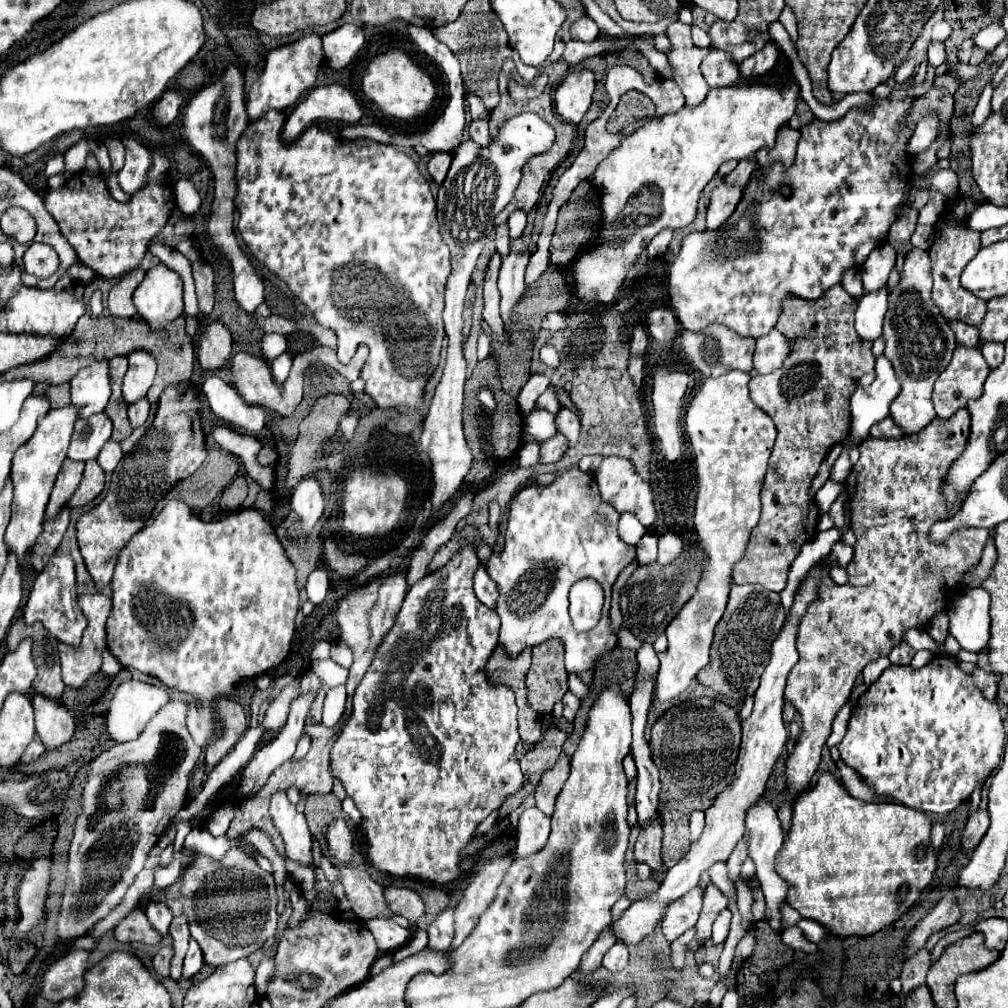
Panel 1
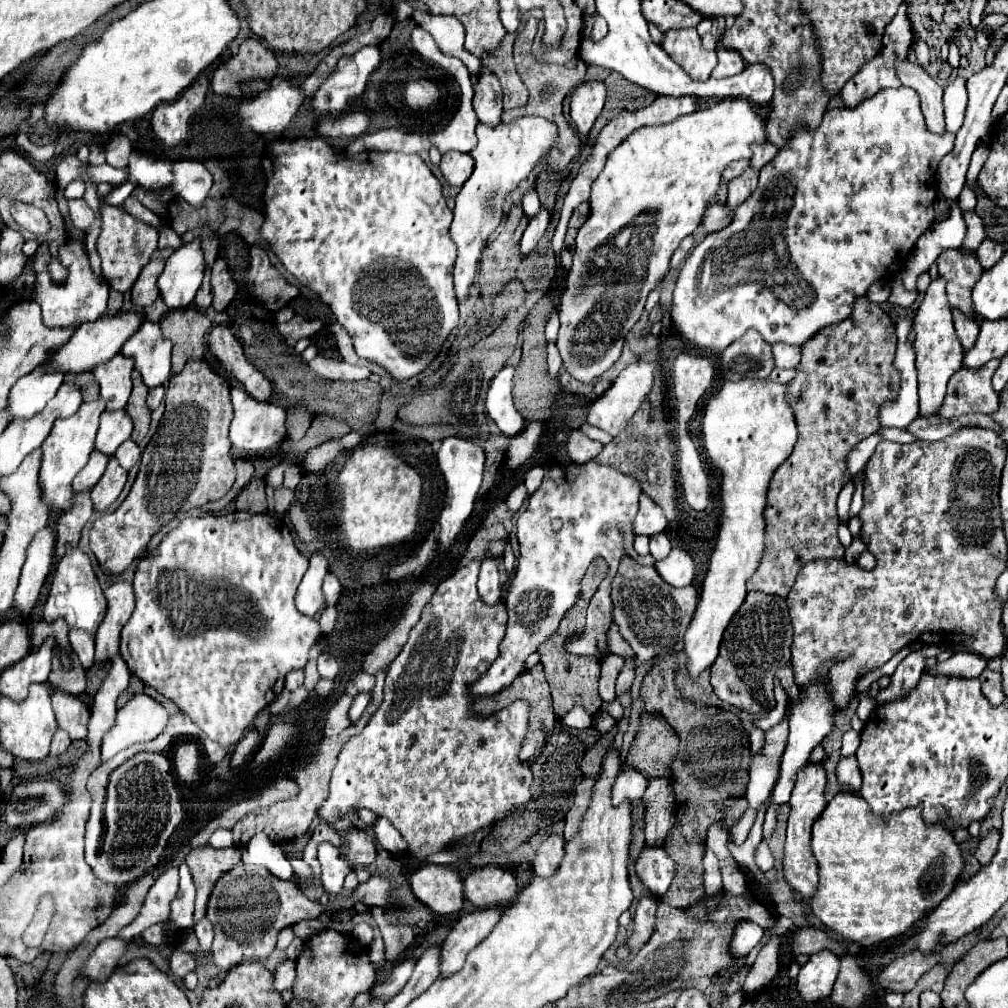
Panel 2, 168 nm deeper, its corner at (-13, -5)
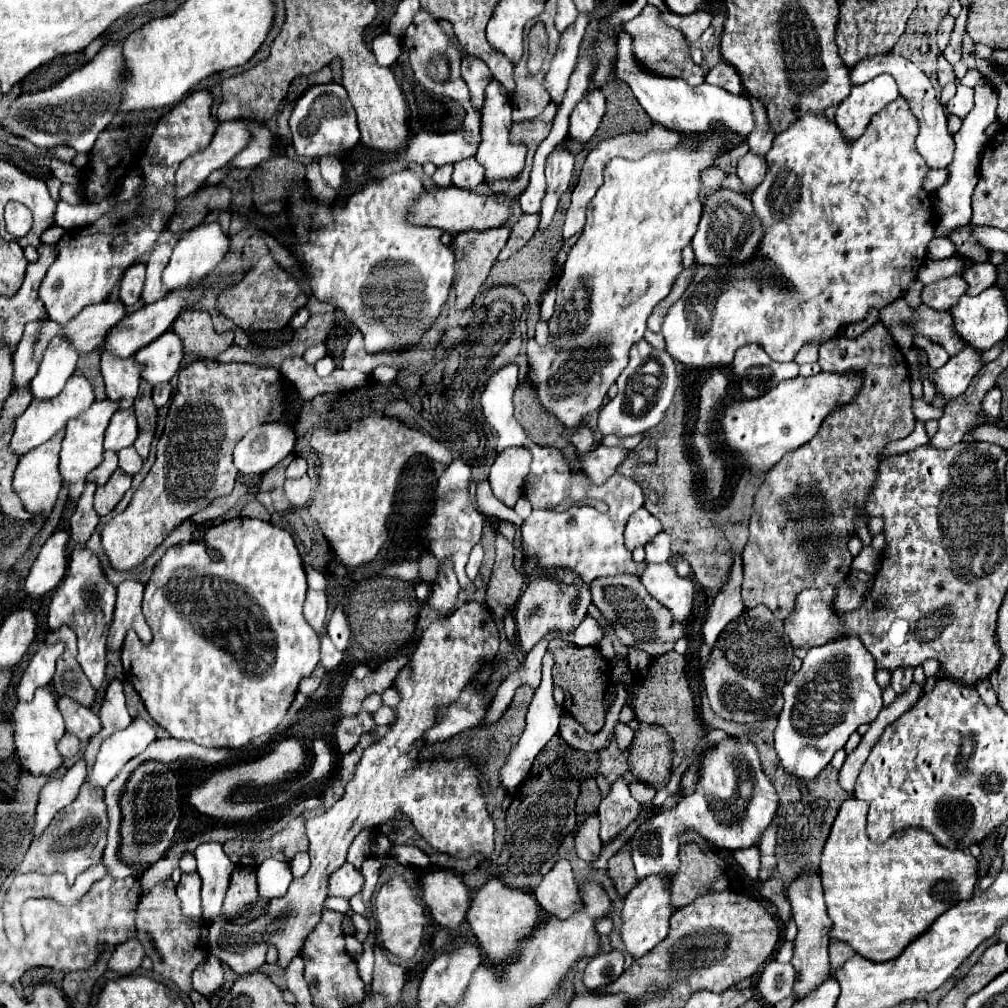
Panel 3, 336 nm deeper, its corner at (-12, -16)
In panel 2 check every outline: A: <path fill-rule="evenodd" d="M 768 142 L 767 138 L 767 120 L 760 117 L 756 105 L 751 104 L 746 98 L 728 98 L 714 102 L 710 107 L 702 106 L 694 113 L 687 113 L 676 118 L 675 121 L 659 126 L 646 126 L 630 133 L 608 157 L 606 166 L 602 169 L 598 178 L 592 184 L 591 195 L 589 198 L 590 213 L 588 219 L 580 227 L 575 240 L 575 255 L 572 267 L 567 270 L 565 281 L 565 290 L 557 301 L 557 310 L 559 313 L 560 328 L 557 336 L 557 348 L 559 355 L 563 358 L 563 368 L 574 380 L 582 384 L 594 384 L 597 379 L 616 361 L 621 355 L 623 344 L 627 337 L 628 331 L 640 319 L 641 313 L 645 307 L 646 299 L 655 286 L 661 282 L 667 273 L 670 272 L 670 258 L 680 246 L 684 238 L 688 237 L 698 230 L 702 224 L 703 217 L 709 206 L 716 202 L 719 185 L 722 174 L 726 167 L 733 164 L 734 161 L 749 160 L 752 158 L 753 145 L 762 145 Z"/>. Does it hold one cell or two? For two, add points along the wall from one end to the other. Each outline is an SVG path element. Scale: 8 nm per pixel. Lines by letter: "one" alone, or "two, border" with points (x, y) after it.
A: one

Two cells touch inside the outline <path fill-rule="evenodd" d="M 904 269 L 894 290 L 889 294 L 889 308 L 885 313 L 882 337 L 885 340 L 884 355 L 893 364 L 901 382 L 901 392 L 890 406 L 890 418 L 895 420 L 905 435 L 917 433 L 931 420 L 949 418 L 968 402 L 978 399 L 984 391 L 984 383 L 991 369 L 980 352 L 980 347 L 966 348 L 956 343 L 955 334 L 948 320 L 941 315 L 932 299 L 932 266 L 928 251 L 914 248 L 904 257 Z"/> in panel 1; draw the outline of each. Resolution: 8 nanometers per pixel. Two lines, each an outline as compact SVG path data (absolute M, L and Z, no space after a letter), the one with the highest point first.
M914 248L904 257L904 269L894 290L889 294L889 308L885 313L882 337L885 340L884 355L893 364L897 378L901 382L901 392L890 406L890 418L895 420L905 435L917 433L936 417L932 402L934 384L941 372L947 368L953 351L956 351L955 334L948 320L941 315L932 299L932 266L928 251Z
M956 346L947 368L941 372L934 384L932 402L937 418L949 418L959 409L966 408L968 402L978 399L984 391L984 383L991 369L980 352L980 347Z

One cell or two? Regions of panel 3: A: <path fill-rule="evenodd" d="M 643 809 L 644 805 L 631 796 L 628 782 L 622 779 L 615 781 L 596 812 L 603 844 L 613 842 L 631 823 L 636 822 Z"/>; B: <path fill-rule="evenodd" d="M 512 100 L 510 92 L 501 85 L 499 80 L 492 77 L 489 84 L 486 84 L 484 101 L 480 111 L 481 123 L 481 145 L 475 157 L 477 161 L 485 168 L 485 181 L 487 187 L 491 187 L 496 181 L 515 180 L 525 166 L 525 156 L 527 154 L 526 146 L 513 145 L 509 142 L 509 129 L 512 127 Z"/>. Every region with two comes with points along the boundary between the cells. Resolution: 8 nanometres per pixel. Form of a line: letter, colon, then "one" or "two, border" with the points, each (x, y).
A: one
B: one

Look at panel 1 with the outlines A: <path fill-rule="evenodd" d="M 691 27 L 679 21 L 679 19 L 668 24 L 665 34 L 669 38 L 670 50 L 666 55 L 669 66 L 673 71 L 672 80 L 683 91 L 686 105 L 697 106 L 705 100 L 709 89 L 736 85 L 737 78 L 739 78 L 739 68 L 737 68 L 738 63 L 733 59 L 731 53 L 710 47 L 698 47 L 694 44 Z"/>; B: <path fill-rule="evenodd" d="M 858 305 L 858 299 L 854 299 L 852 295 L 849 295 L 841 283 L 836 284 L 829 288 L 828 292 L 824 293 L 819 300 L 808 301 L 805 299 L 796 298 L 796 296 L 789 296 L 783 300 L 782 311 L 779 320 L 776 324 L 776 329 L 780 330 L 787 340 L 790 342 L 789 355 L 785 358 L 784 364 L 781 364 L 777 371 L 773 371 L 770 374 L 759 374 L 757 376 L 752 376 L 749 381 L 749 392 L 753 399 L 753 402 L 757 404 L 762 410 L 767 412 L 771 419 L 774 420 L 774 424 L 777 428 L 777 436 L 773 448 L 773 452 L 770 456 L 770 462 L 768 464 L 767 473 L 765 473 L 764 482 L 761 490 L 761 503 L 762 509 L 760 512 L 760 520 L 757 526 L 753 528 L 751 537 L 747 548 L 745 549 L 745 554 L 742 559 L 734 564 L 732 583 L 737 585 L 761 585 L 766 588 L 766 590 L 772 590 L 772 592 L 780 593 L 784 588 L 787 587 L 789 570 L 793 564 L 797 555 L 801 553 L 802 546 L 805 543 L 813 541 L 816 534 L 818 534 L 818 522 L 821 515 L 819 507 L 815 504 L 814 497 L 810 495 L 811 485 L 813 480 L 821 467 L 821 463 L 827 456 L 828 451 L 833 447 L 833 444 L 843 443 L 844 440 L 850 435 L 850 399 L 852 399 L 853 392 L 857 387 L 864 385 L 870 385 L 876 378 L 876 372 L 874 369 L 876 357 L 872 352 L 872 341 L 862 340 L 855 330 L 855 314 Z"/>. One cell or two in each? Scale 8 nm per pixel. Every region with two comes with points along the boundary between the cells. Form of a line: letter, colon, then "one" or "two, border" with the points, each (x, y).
A: two, border (710, 48), (699, 65), (702, 77), (710, 88)
B: one

